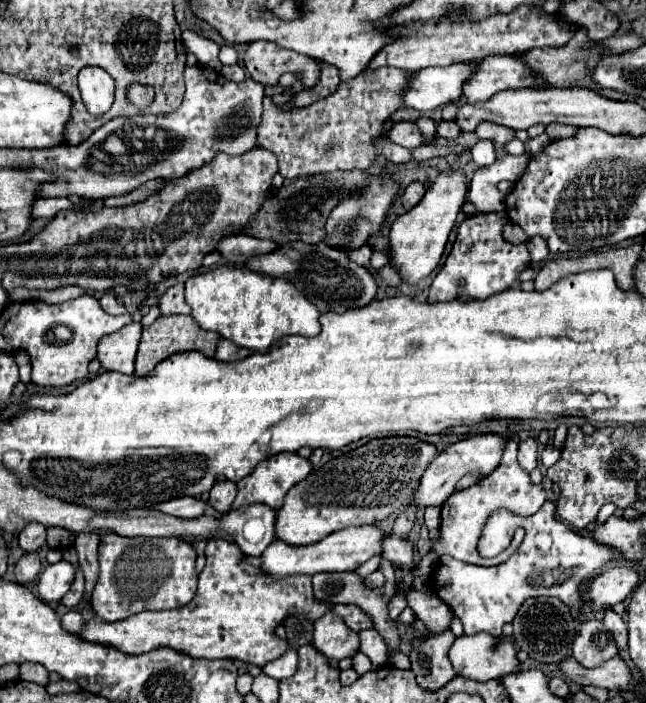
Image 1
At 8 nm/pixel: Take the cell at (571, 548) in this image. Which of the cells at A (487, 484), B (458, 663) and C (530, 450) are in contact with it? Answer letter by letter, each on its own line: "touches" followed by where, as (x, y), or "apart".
A: touches (484, 564)
B: touches (483, 631)
C: apart

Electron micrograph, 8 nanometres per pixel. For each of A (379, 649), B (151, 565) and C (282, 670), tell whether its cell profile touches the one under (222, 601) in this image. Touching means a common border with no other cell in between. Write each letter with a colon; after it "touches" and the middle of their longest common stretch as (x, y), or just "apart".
A: touches (365, 629)
B: touches (150, 610)
C: touches (277, 657)

